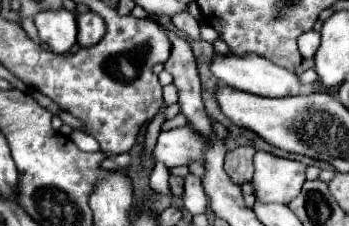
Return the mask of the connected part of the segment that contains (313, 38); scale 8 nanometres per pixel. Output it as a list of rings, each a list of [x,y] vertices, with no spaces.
[[[304,32],[298,38],[298,48],[302,58],[312,58],[320,46],[320,34],[318,32]]]

